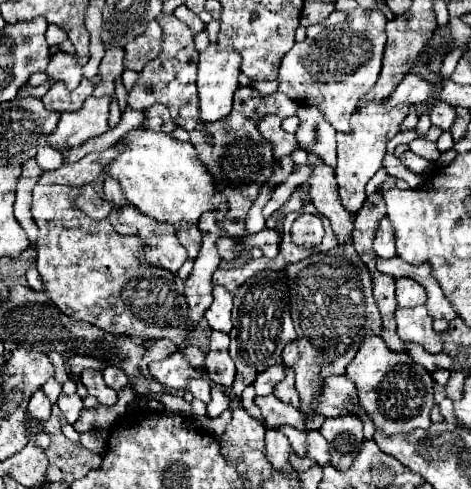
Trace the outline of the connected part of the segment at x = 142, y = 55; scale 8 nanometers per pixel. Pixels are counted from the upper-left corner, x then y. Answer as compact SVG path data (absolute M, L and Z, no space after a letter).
M150 21L144 33L140 33L132 43L124 47L126 57L124 57L124 67L132 71L142 71L144 63L154 59L160 51L160 35L162 29L156 21Z

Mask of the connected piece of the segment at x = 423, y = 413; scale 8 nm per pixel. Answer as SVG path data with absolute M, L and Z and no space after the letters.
M380 335L364 339L354 361L346 369L346 377L356 383L360 405L368 411L376 429L382 433L396 435L418 427L430 427L430 409L434 407L430 373L422 365L414 363L410 355L390 351Z

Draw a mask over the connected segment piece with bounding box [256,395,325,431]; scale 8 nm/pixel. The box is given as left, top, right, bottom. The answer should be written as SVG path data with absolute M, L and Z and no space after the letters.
M274 395L256 397L256 405L262 411L268 427L290 425L300 431L318 430L325 420L325 417L320 414L306 418L306 413L302 409L286 405L282 401L278 401Z

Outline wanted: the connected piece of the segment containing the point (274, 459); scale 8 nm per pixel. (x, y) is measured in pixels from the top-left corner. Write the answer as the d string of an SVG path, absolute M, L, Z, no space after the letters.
M268 429L266 431L266 459L272 463L272 467L280 473L296 473L296 469L292 467L290 463L290 453L292 453L292 447L290 447L290 441L280 433L280 431L274 431L274 429Z

